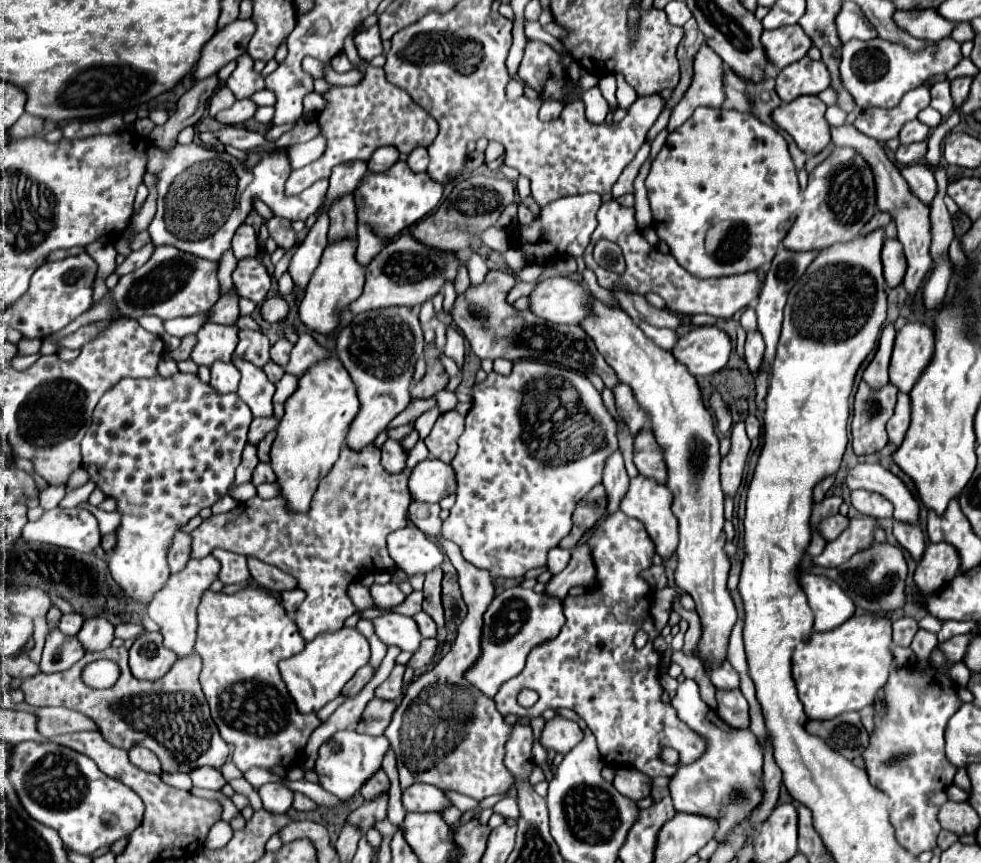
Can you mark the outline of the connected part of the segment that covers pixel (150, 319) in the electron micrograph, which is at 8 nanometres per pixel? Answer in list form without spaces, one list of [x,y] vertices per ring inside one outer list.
[[[145,315],[140,317],[137,321],[144,329],[157,336],[161,336],[165,333],[163,321],[158,317]]]

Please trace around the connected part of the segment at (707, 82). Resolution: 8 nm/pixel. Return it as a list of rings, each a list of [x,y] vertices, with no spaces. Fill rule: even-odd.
[[[706,44],[700,48],[700,52],[696,54],[696,62],[694,62],[694,80],[692,86],[686,90],[684,98],[676,104],[676,108],[672,110],[670,122],[668,122],[668,132],[674,132],[680,124],[684,124],[692,112],[698,106],[706,106],[706,108],[720,108],[724,102],[724,62],[722,58],[718,58],[714,54],[714,50],[710,50]]]

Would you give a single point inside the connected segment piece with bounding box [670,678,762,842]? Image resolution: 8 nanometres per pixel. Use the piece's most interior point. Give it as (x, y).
(724, 783)

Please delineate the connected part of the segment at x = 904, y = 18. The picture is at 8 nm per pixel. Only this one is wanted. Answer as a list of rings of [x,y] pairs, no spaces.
[[[936,8],[900,10],[896,12],[896,22],[900,22],[900,26],[904,26],[904,30],[908,30],[914,38],[926,38],[930,42],[948,38],[956,24],[952,20],[942,18]]]

